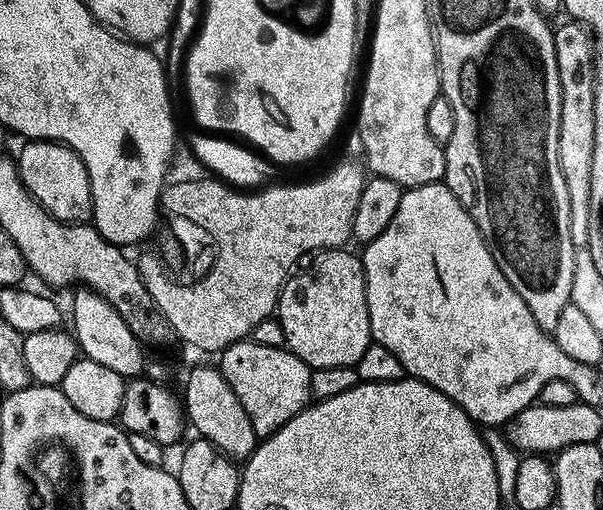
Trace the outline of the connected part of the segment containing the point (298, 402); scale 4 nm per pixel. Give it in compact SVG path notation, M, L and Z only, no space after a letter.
M243 339L221 350L221 357L222 375L228 381L228 387L236 391L236 399L240 399L244 411L248 411L248 419L252 419L252 427L259 439L280 431L284 423L311 404L311 368L289 349L264 347L252 339Z

